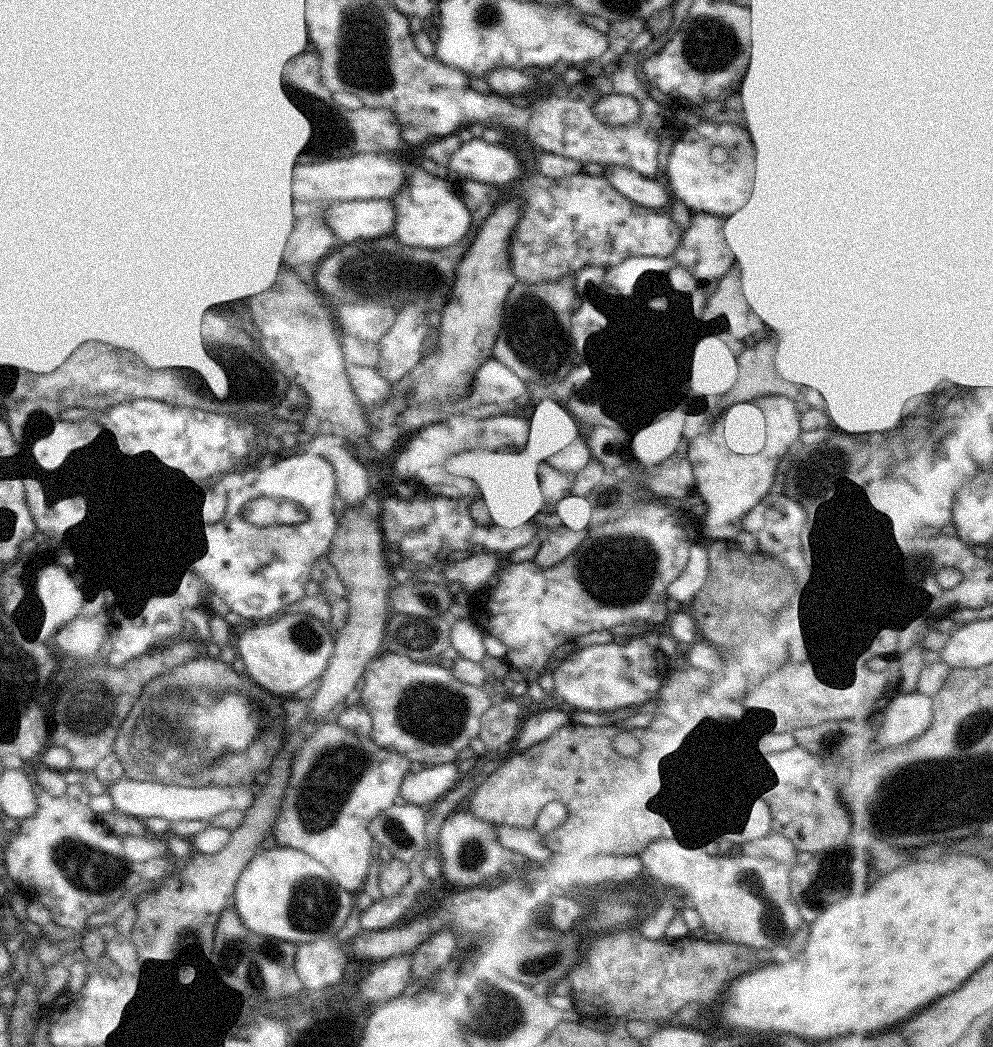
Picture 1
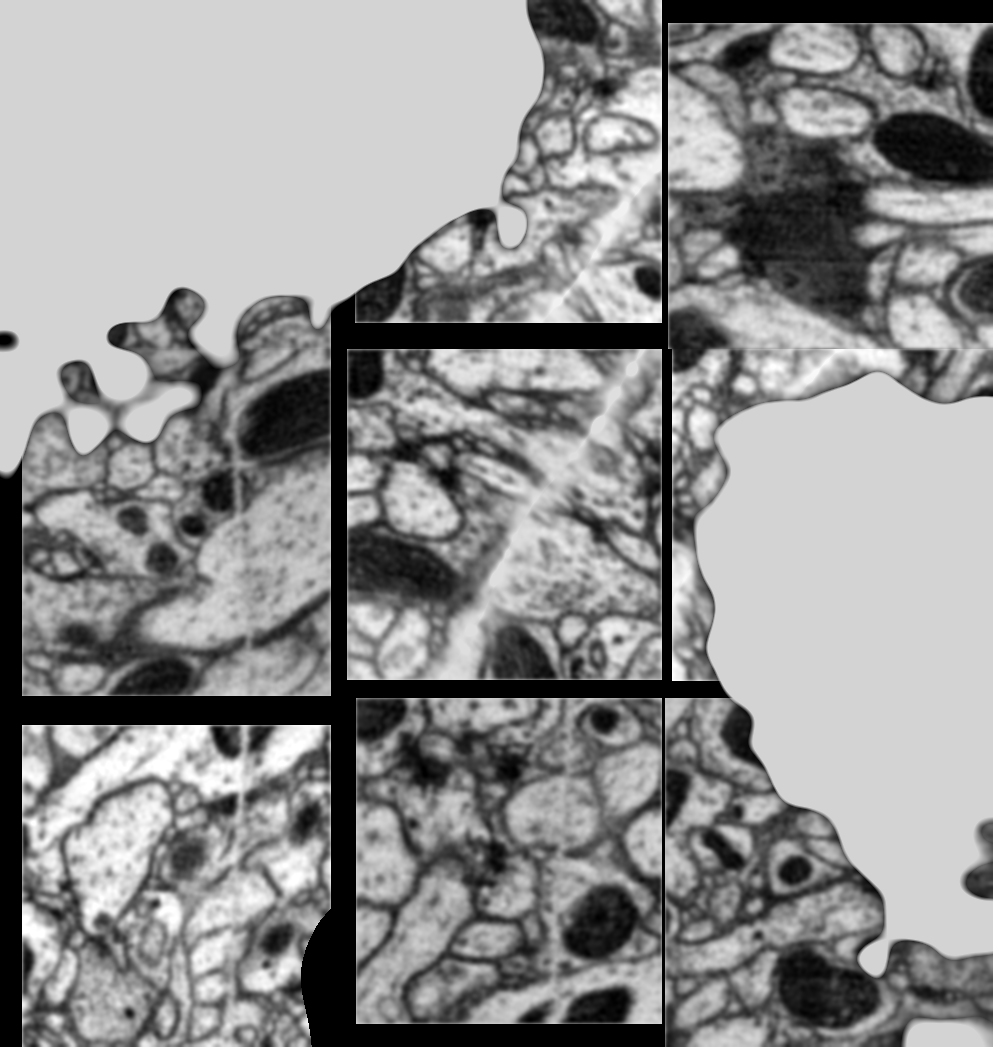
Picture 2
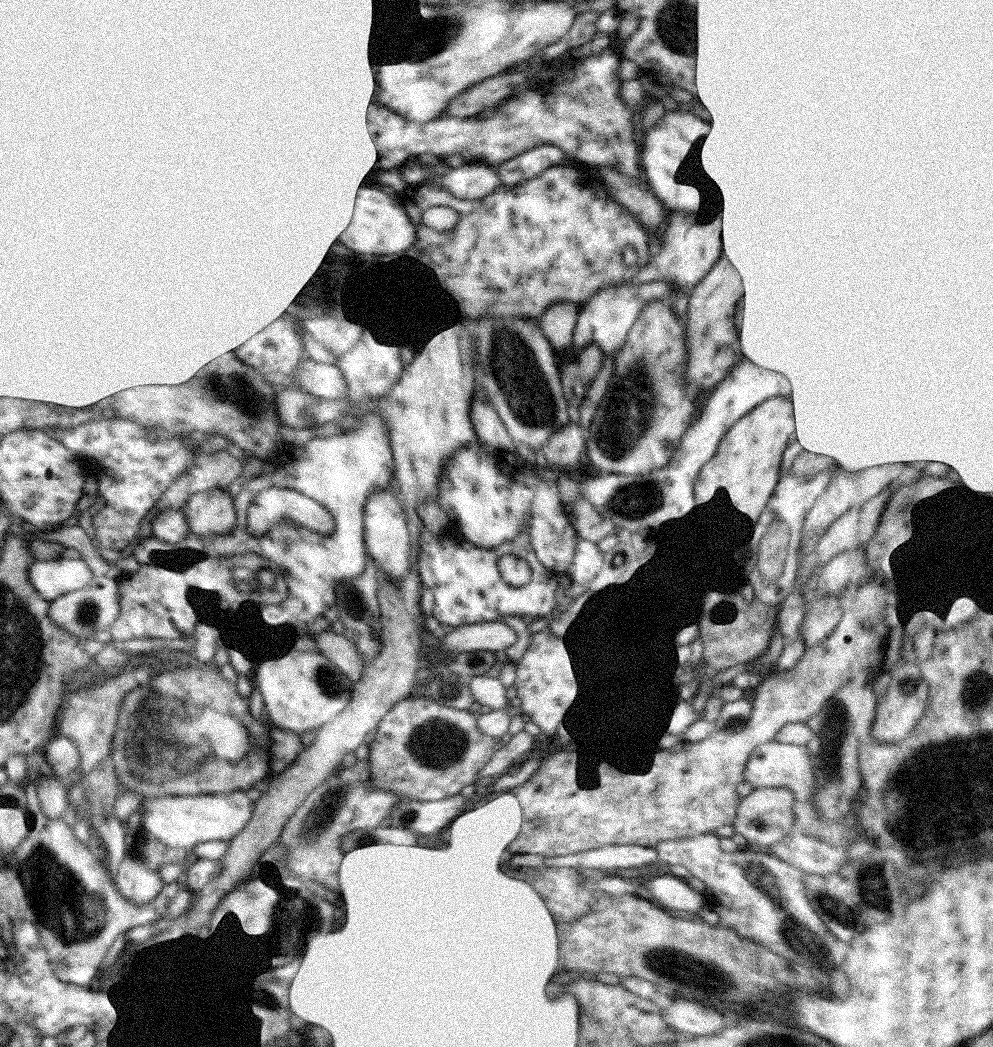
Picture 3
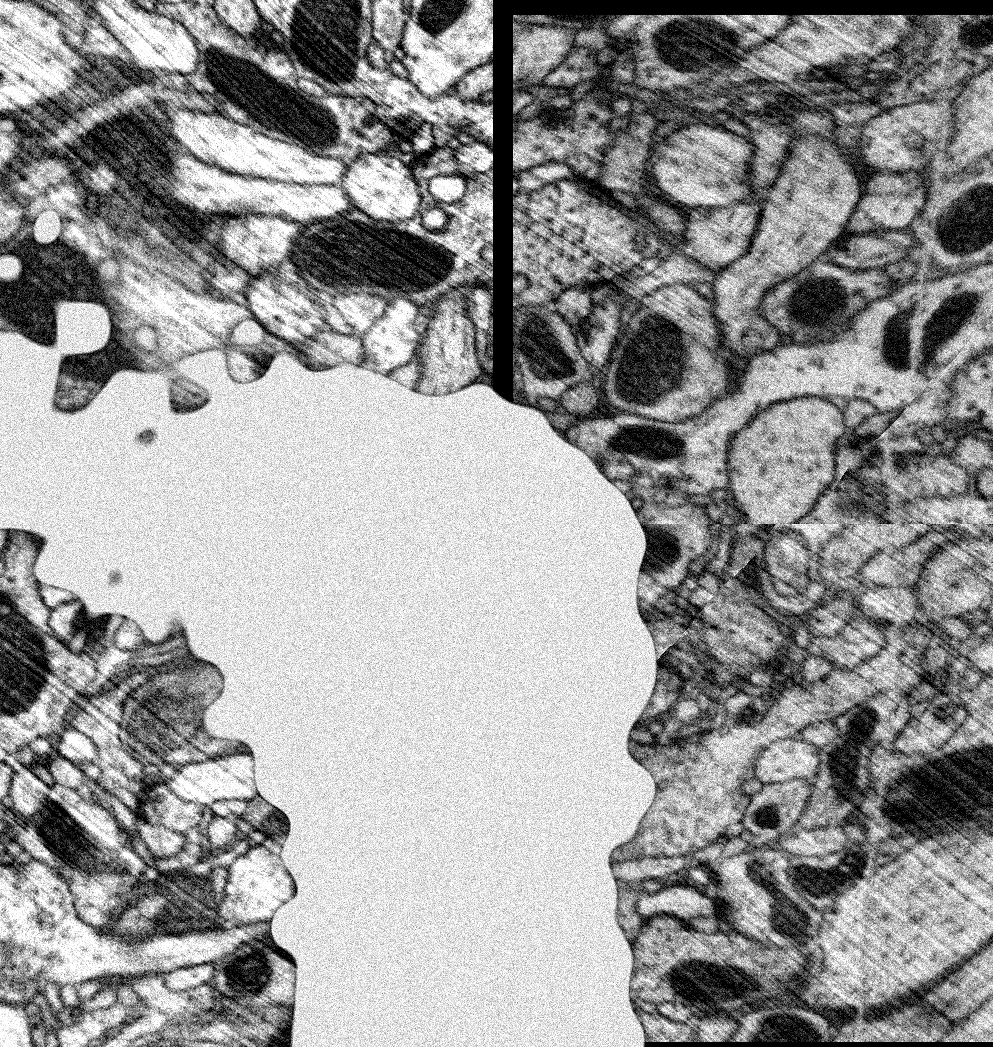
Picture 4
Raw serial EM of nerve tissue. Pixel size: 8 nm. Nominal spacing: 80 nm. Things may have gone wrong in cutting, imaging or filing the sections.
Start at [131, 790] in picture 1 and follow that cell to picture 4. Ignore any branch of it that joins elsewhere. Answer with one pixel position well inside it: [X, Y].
[240, 777]

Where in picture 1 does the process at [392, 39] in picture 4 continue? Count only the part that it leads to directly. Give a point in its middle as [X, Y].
[409, 4]

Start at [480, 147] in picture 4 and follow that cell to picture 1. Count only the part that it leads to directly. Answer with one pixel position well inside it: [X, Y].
[475, 160]

